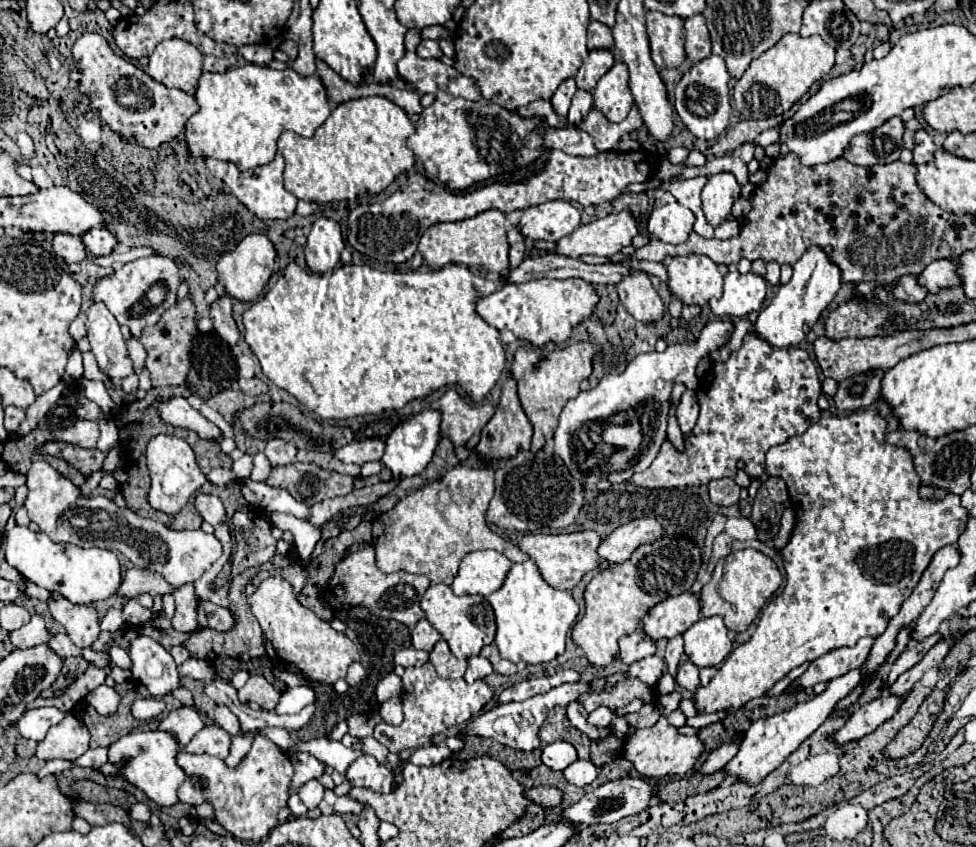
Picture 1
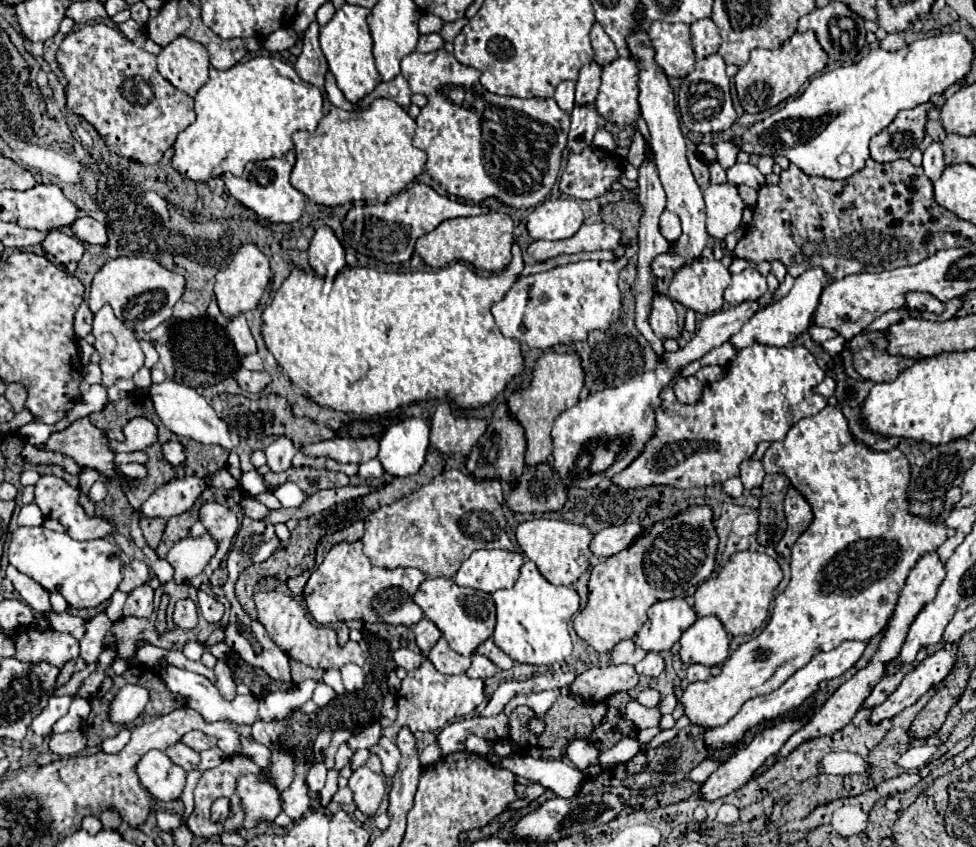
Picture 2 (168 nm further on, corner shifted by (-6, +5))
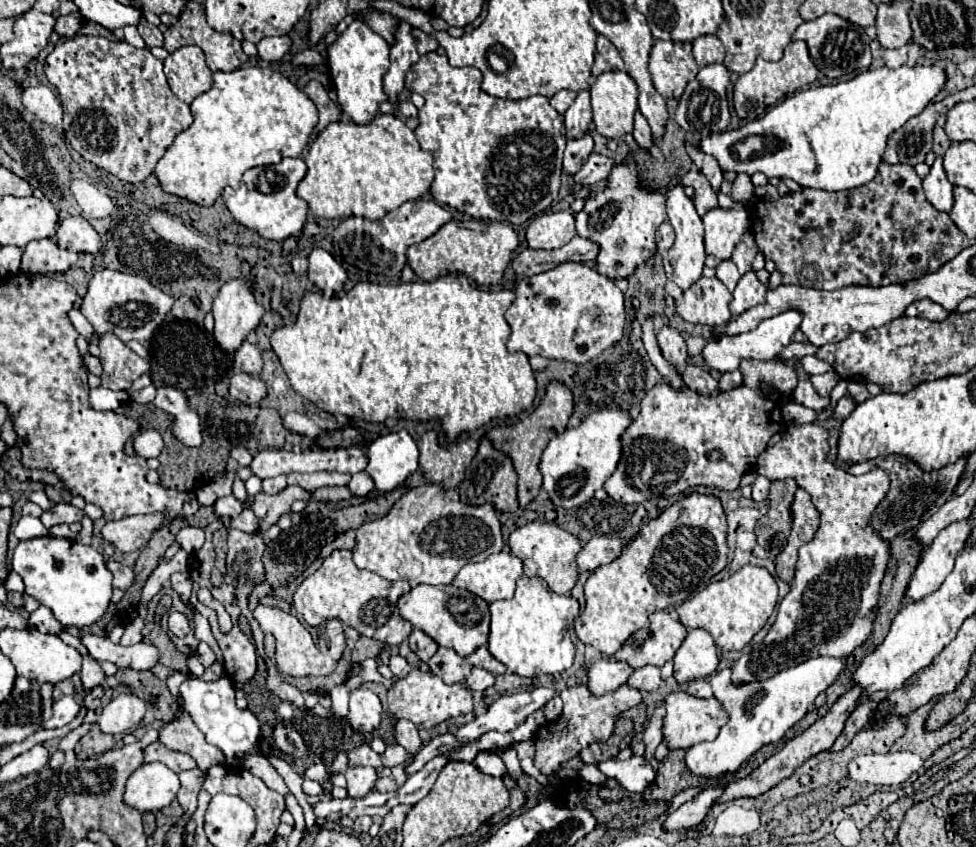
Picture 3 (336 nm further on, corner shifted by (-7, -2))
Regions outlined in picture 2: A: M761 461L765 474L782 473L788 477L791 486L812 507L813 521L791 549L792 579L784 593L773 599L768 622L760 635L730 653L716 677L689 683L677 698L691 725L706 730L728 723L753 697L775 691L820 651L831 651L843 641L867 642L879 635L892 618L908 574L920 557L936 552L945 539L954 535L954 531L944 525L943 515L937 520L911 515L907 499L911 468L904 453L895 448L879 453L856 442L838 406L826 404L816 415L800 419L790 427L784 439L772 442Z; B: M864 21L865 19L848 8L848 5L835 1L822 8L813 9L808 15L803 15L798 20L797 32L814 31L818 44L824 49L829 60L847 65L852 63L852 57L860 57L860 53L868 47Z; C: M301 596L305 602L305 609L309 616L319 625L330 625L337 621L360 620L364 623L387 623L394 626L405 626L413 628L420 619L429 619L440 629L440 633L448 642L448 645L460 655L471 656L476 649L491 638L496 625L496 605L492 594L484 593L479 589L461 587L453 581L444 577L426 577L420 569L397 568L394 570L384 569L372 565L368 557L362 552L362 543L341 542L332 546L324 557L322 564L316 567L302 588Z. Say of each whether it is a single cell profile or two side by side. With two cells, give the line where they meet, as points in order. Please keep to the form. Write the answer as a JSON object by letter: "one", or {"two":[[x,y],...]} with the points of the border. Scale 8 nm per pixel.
{"A":"one","B":"one","C":{"two":[[426,577],[417,587],[412,597],[413,602],[421,610],[423,617]]}}

